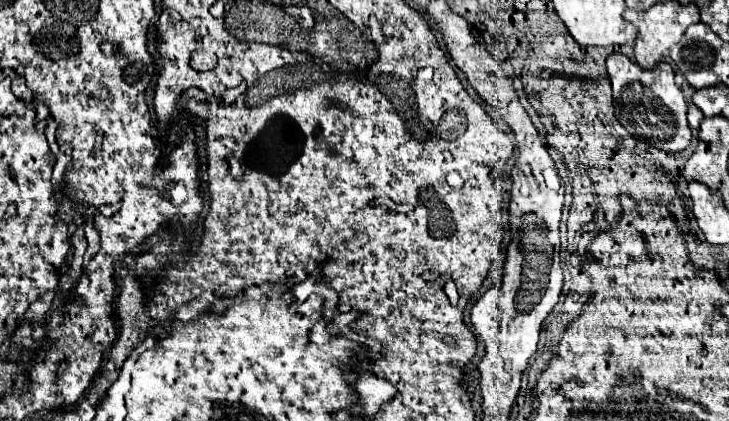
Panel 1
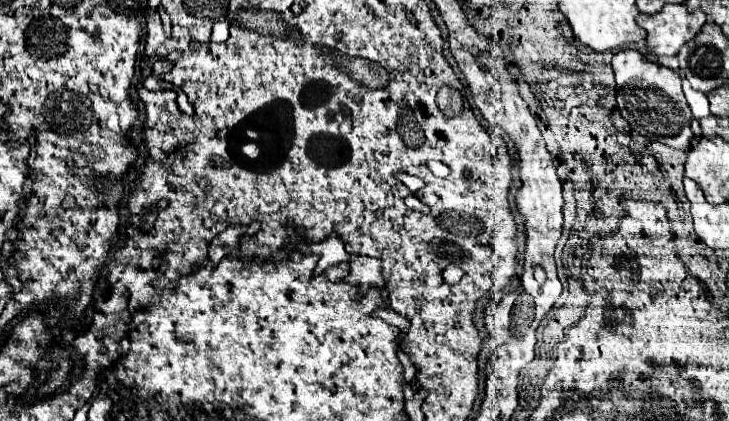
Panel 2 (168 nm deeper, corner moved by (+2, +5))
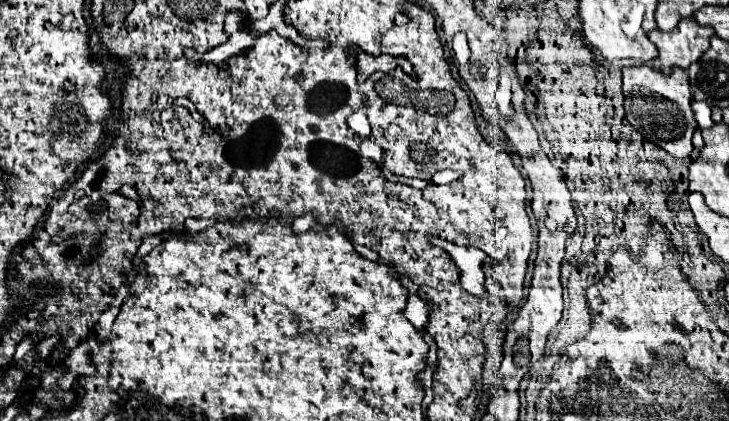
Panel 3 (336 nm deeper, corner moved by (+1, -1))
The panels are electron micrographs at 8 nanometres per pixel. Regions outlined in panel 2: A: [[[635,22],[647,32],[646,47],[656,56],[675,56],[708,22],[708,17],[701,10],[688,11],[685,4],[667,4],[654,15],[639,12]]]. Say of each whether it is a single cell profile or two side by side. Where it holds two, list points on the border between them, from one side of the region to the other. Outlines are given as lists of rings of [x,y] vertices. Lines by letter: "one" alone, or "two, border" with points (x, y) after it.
A: one

